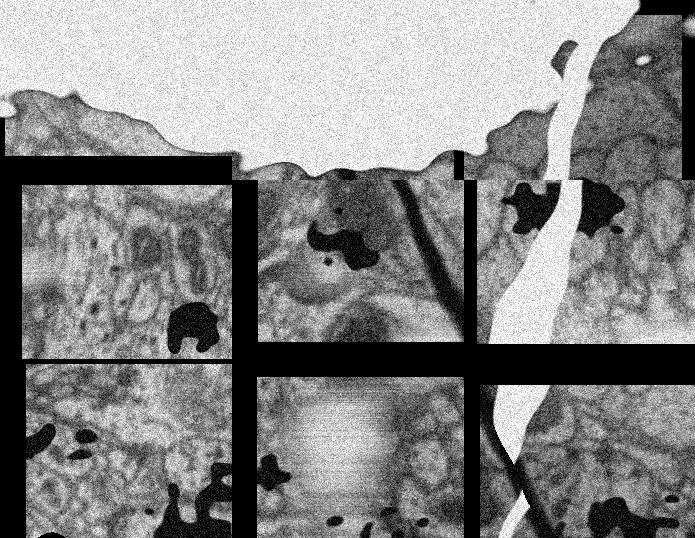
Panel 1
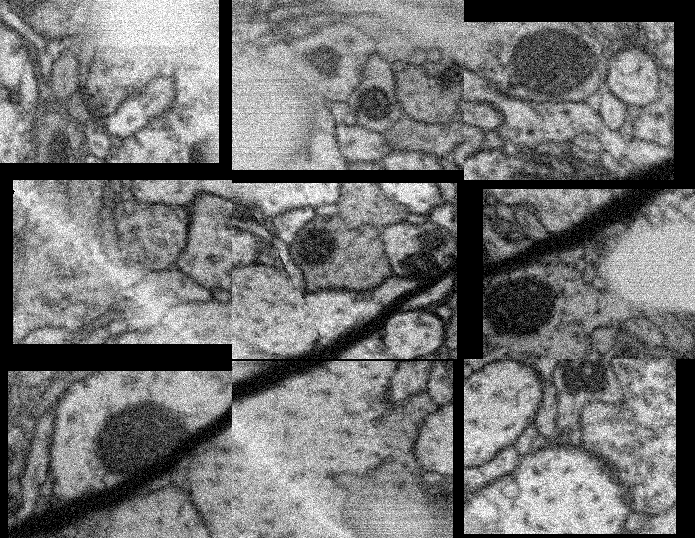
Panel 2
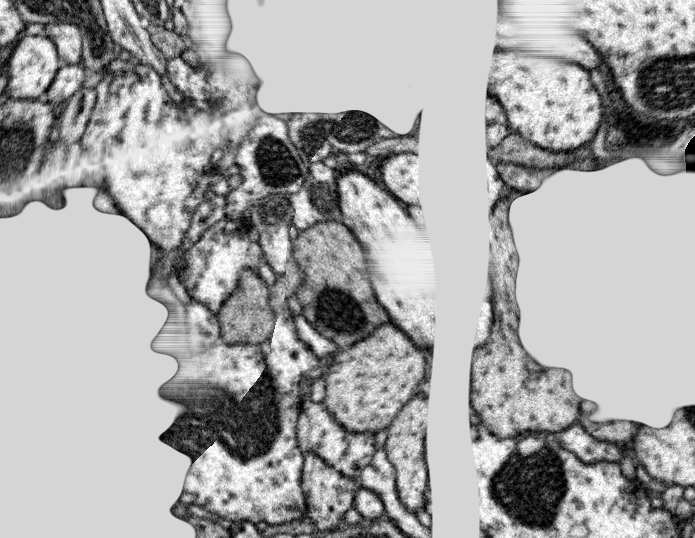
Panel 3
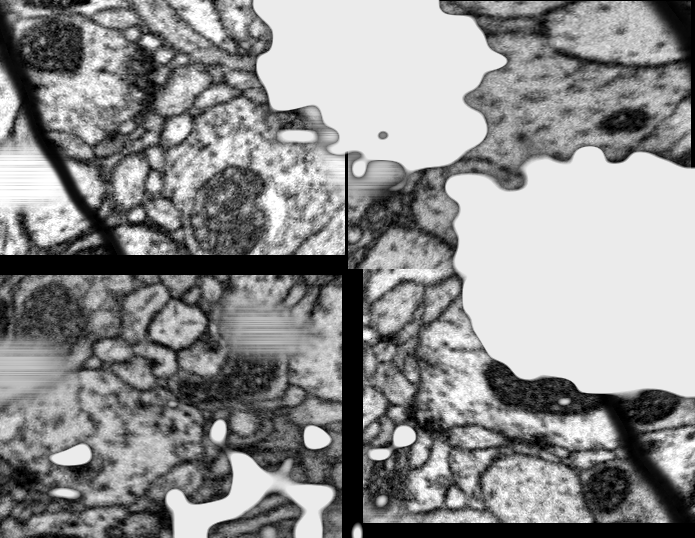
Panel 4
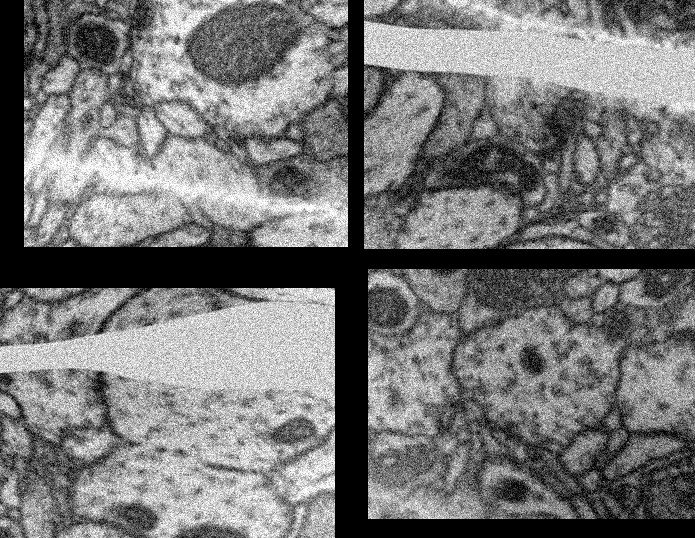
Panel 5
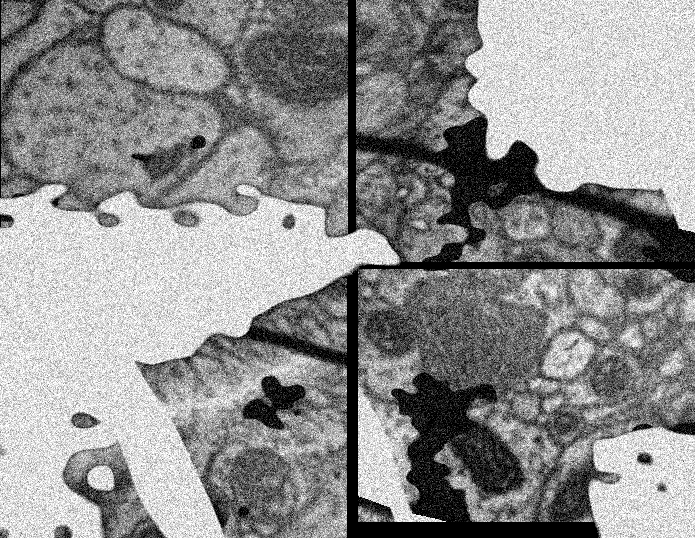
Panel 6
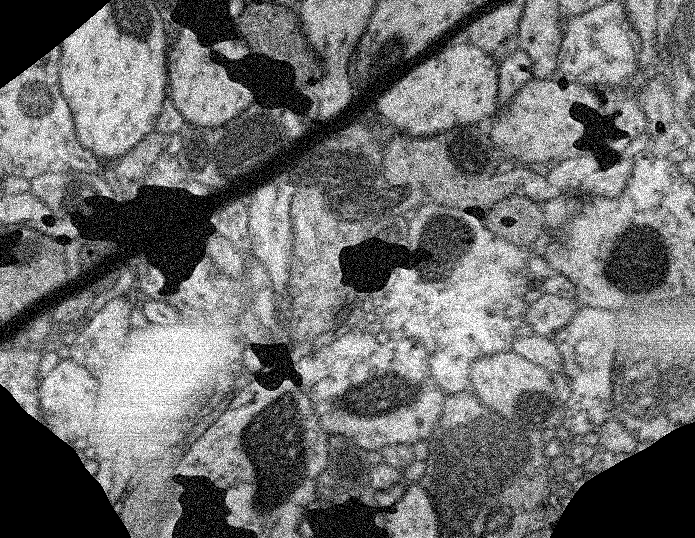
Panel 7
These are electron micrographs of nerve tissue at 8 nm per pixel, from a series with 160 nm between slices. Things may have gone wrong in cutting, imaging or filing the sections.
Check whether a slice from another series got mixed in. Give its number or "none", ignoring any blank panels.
1

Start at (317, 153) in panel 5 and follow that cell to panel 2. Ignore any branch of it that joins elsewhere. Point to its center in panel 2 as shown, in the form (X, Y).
(361, 200)

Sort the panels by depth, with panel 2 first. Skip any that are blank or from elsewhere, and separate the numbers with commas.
2, 3, 4, 5, 6, 7

